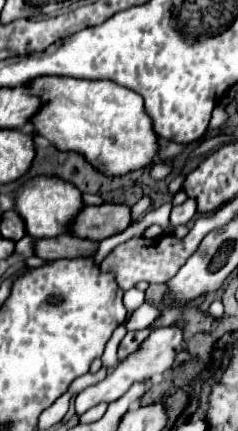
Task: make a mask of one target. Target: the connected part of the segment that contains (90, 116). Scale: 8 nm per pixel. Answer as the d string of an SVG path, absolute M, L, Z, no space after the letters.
M45 77L27 87L49 97L49 103L33 117L37 135L49 139L59 151L83 155L99 173L121 177L137 169L147 169L159 159L159 141L153 119L147 115L143 99L111 81L87 81L73 77Z

